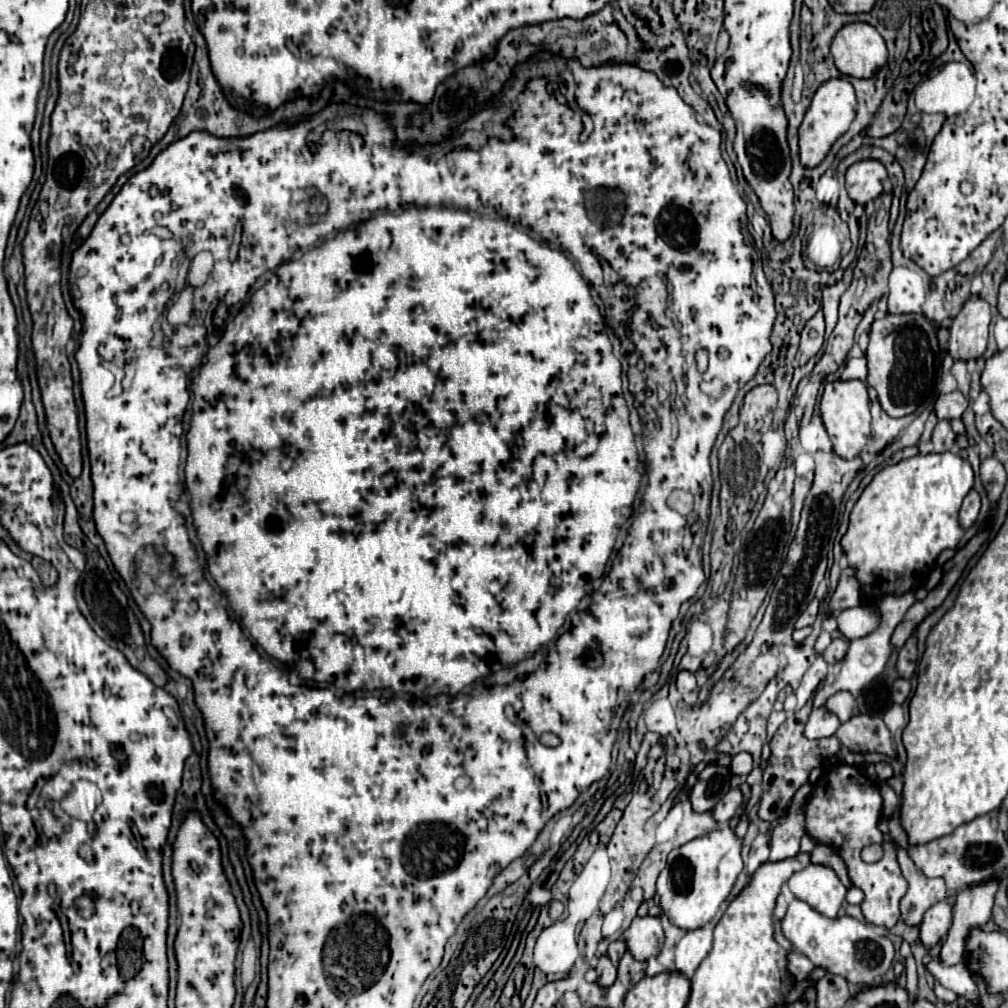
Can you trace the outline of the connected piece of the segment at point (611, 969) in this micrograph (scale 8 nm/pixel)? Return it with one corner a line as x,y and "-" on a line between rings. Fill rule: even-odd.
607,955
599,957
599,965
597,965
595,971
597,971
597,983
599,985
603,985
603,987
613,985
613,981
617,977
617,969
615,969
615,965
611,963
611,959

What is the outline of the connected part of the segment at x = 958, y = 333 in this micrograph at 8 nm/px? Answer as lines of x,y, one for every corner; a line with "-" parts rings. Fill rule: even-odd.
969,297
949,328
948,354
955,361
981,357
987,349
989,323
989,303
981,297

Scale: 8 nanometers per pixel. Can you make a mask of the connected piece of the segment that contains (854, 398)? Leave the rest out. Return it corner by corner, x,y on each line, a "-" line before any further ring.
859,379
851,381
831,381
825,385
823,397
821,397
821,419
825,417
825,427
829,433
829,439
833,443
833,451
843,459
857,457
863,447
869,441
871,435
871,413
869,413
869,395
867,387

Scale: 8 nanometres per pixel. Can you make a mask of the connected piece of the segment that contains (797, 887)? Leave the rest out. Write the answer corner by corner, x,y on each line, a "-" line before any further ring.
813,863
793,873
787,885
797,899
809,903
817,913
829,919
837,917
847,893
847,889
841,885
837,875
829,867

